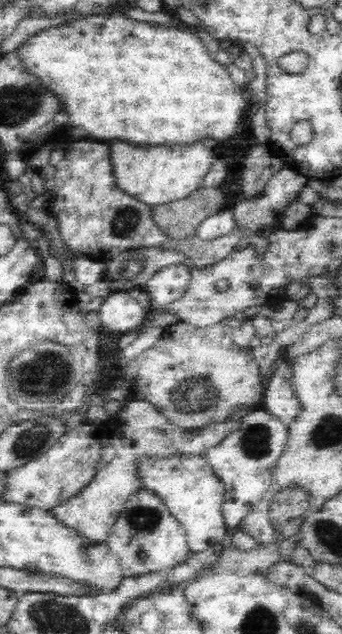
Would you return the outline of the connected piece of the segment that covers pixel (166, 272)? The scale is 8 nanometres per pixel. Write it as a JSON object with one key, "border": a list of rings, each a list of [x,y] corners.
{"border":[[[172,264],[160,269],[143,288],[152,304],[162,304],[178,298],[189,279],[189,269],[182,264]]]}

